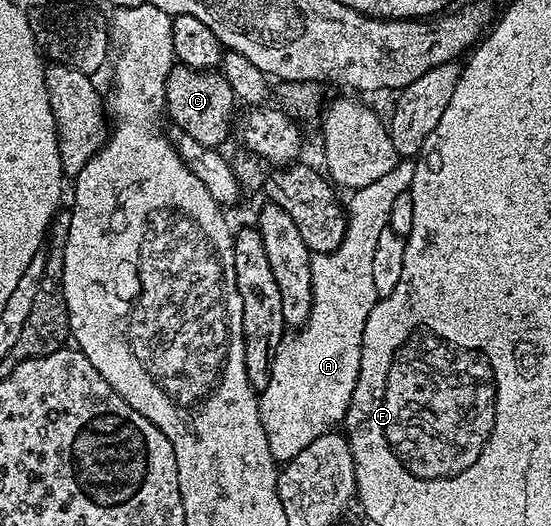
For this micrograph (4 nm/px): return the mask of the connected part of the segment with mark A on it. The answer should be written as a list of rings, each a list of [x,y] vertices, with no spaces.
[[[393,169],[371,185],[354,190],[351,195],[353,200],[347,203],[348,219],[342,243],[328,255],[312,256],[310,265],[313,304],[309,319],[296,332],[297,340],[294,343],[286,342],[280,352],[274,355],[269,383],[259,393],[259,413],[263,433],[267,433],[267,449],[271,449],[271,457],[278,465],[290,463],[292,459],[299,457],[299,453],[303,453],[303,449],[307,449],[311,441],[336,428],[344,420],[359,377],[363,325],[367,325],[367,317],[379,298],[375,293],[371,269],[371,261],[375,261],[375,244],[379,242],[379,233],[390,226],[389,218],[392,217],[397,202],[408,192],[414,177],[415,169]]]

